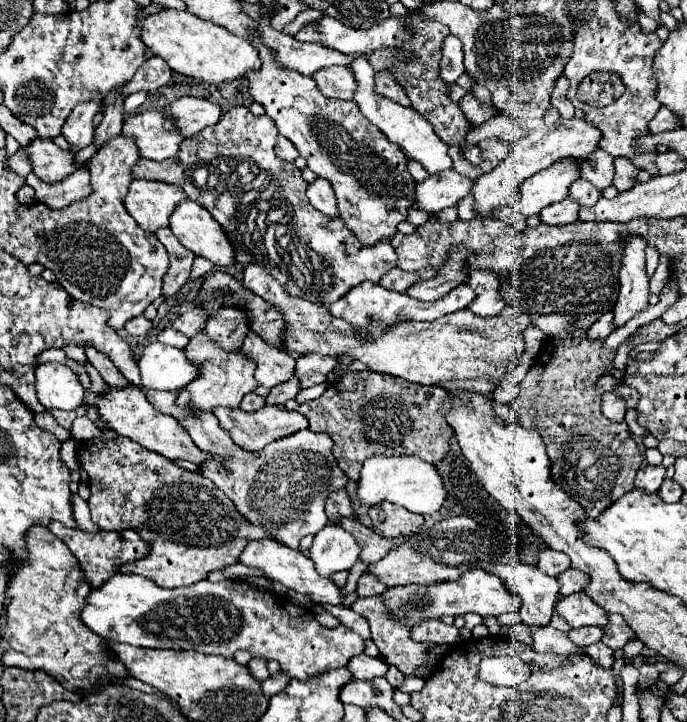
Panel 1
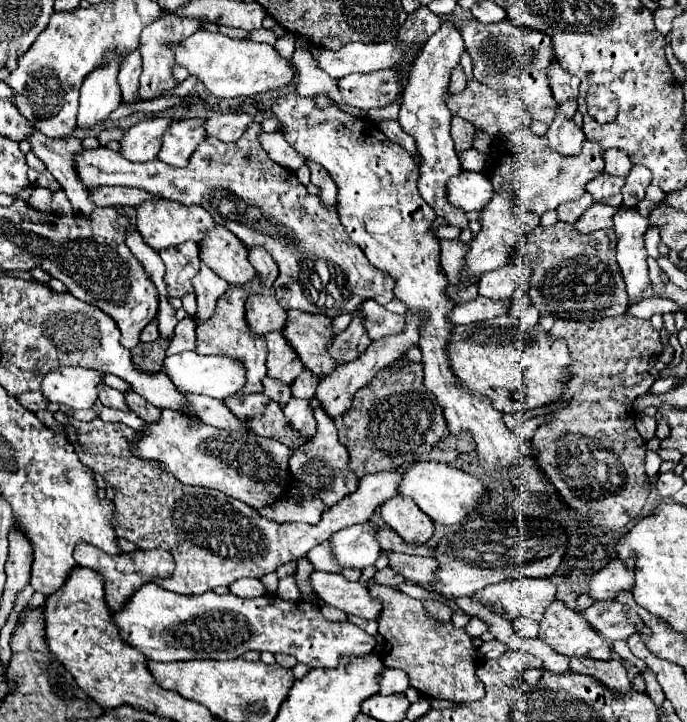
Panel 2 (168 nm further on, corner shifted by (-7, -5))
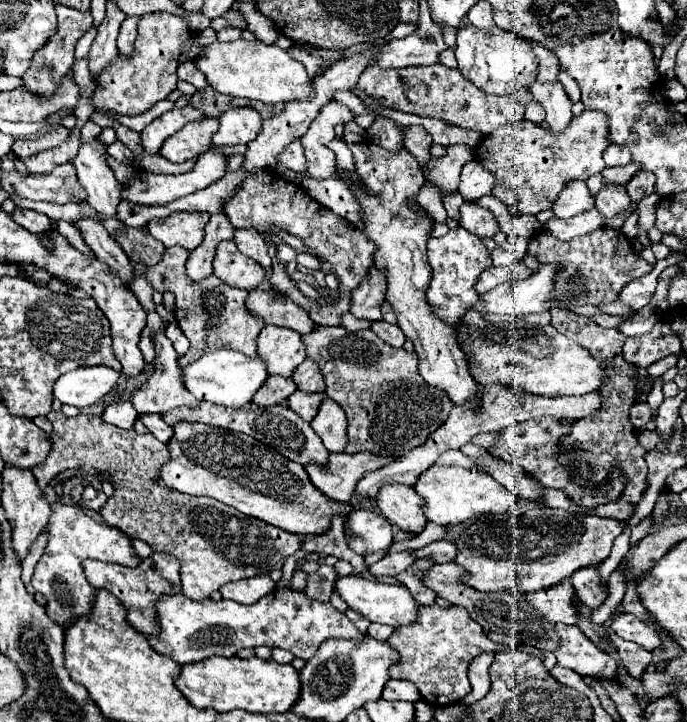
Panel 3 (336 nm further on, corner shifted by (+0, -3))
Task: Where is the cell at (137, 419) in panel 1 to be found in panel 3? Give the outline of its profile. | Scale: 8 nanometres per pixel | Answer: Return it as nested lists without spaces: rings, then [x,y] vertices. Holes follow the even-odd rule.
[[[175,423],[173,425],[173,437],[167,443],[169,447],[169,459],[159,467],[163,483],[169,487],[189,493],[189,495],[209,495],[225,505],[235,507],[237,511],[263,519],[275,527],[281,527],[285,531],[293,533],[323,533],[331,525],[331,517],[335,513],[347,515],[351,511],[351,505],[347,503],[337,503],[333,499],[325,499],[311,483],[309,477],[305,475],[303,465],[293,463],[291,459],[283,457],[277,453],[273,447],[245,435],[245,433],[235,433],[229,429],[205,425],[205,423]]]

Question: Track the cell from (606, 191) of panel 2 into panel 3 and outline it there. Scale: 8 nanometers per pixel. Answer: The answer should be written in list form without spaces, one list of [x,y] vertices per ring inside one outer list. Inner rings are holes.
[[[629,163],[623,167],[611,167],[611,169],[603,169],[603,183],[605,185],[625,185],[641,167],[637,167],[637,163]]]

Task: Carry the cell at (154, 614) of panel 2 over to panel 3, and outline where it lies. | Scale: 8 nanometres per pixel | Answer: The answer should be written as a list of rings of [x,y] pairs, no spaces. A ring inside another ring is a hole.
[[[273,589],[253,605],[241,605],[229,599],[203,601],[185,599],[185,595],[159,595],[155,603],[159,635],[145,635],[149,645],[171,657],[175,663],[195,663],[213,655],[235,657],[245,647],[279,647],[287,649],[295,657],[309,661],[319,645],[327,639],[363,639],[363,633],[347,619],[347,615],[333,609],[329,603],[309,599],[305,593],[293,589]]]

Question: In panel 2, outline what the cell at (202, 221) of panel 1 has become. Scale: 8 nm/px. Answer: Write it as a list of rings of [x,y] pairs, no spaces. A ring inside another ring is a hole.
[[[214,227],[210,233],[206,233],[204,241],[200,243],[200,259],[214,269],[216,275],[220,275],[224,281],[228,281],[230,285],[244,285],[248,281],[252,281],[256,277],[256,271],[252,269],[250,261],[248,261],[248,249],[246,245],[234,237],[234,233],[230,233],[224,227]]]

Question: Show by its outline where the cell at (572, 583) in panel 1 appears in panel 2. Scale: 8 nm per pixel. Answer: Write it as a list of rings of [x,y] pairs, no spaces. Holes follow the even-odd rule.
[[[612,559],[602,571],[590,577],[590,595],[598,601],[614,601],[616,593],[632,591],[632,561],[622,563],[620,559]]]

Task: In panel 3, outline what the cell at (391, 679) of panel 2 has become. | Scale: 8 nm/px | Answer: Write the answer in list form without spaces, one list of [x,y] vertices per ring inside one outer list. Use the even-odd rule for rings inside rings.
[[[389,679],[389,683],[383,689],[383,699],[387,699],[387,701],[401,699],[401,701],[415,703],[421,699],[421,695],[419,695],[417,687],[413,687],[413,683],[409,683],[405,679]]]

